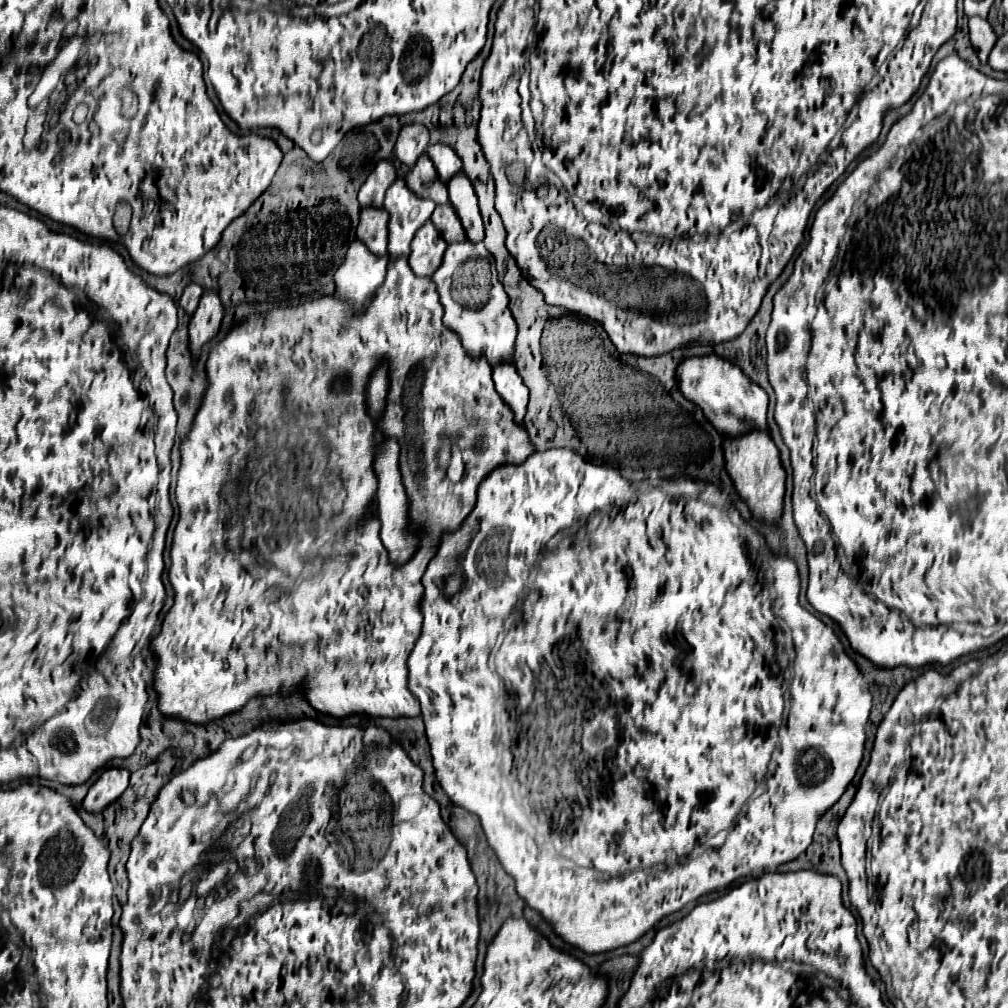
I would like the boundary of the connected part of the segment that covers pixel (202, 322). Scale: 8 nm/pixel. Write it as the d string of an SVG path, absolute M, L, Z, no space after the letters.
M206 290L202 294L198 310L194 312L190 326L188 326L190 352L194 358L200 358L202 346L218 334L222 316L224 316L224 312L222 312L222 304L220 304L218 294L214 290Z

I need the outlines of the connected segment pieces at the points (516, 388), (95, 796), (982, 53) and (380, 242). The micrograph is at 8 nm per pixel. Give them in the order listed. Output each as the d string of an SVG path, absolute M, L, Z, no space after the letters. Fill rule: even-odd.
M496 364L492 368L492 372L494 372L492 378L494 378L498 394L512 408L514 420L518 424L522 424L524 416L526 416L526 406L528 406L528 388L526 388L526 384L522 382L522 378L518 376L518 372L512 364Z
M126 768L106 770L98 782L88 790L82 806L88 812L102 812L110 802L114 802L128 788L130 772Z
M970 18L970 40L974 46L974 52L978 54L980 62L986 64L988 62L988 54L996 42L996 34L992 30L992 26L988 24L988 20L984 18Z
M362 208L360 224L356 228L358 238L376 256L386 256L388 250L388 216L384 208Z

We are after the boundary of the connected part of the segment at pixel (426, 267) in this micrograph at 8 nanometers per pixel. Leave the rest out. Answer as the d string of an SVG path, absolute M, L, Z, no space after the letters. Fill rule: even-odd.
M426 222L418 230L418 236L414 236L412 252L408 258L414 274L430 278L438 270L438 266L442 264L442 256L446 252L446 246L448 244L442 240L442 236L434 228L434 224Z

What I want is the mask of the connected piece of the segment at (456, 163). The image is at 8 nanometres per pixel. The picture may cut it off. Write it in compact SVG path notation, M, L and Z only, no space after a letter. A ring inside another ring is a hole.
M432 144L426 154L430 156L430 160L436 166L436 172L440 176L442 182L450 182L450 178L458 172L462 172L462 160L458 158L458 154L446 146L446 144Z

